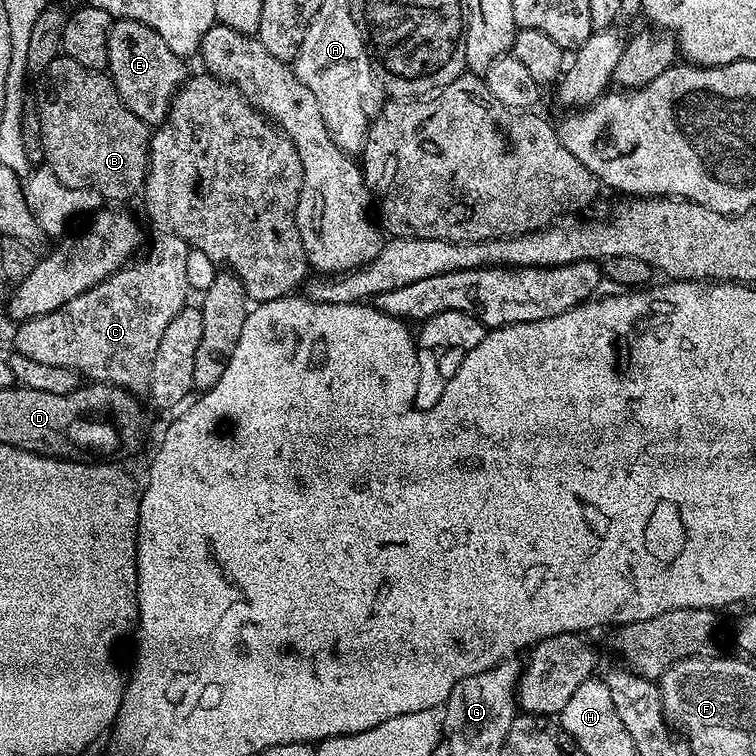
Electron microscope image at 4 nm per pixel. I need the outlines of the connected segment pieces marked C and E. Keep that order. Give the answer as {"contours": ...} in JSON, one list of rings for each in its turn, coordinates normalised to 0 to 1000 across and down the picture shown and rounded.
{"contours":[[[[212,304],[201,317],[201,329],[197,331],[196,339],[187,344],[183,341],[173,345],[172,352],[163,352],[153,357],[148,365],[143,365],[131,376],[123,377],[101,394],[93,396],[79,409],[69,414],[56,415],[53,419],[40,419],[25,430],[21,439],[20,464],[26,466],[34,474],[45,474],[45,479],[61,479],[61,484],[82,484],[90,487],[94,492],[104,495],[112,504],[126,505],[130,508],[152,508],[156,513],[167,513],[176,521],[194,520],[196,507],[198,505],[198,489],[204,489],[204,468],[209,468],[209,452],[214,452],[214,440],[218,439],[220,431],[225,431],[225,421],[235,415],[250,401],[251,382],[246,373],[246,341],[249,340],[251,325],[241,315],[235,315],[230,308],[221,304]]],[[[149,25],[140,50],[142,99],[156,119],[161,135],[185,160],[197,167],[217,163],[233,122],[246,104],[245,81],[198,34],[176,26]]]]}

